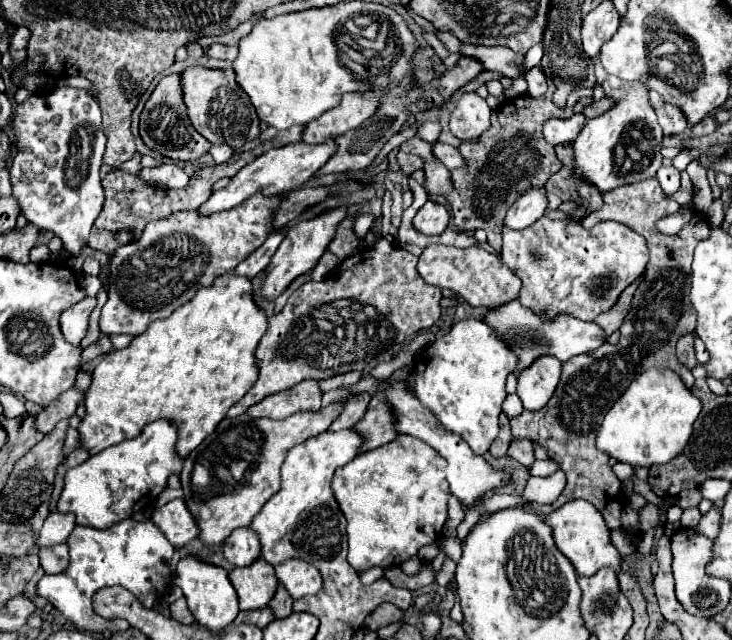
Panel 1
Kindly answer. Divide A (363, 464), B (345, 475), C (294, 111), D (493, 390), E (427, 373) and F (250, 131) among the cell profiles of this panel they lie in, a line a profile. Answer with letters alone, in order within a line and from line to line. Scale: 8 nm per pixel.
A B
C
D E
F

